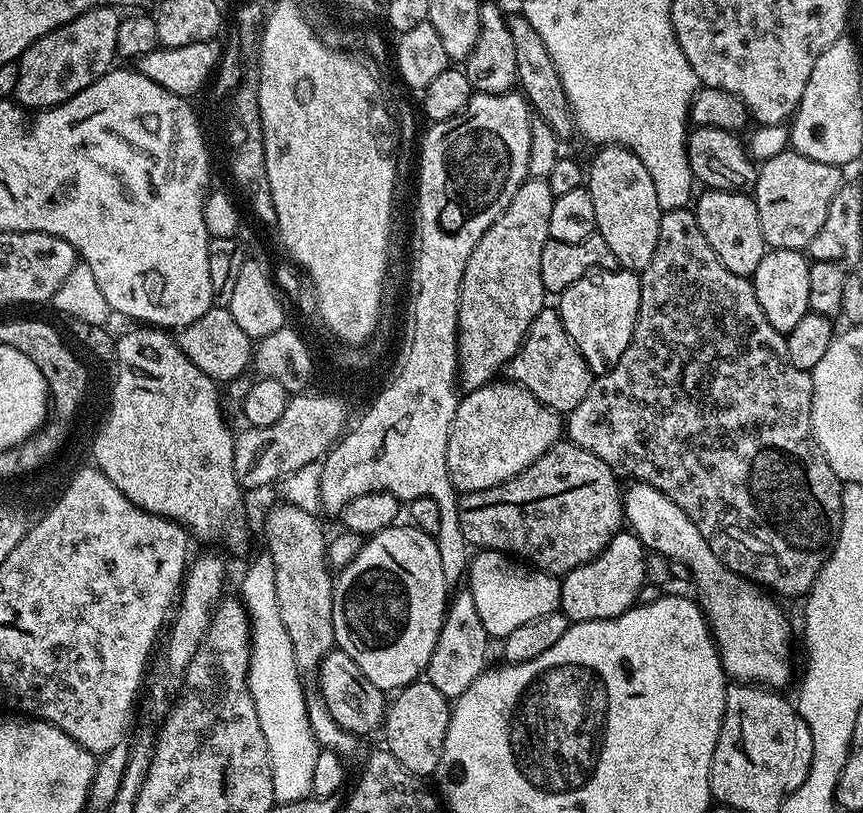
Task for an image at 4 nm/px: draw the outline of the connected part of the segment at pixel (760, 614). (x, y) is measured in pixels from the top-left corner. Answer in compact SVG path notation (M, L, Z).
M651 482L636 483L640 484L630 485L623 493L623 519L641 540L653 540L656 543L653 545L673 548L688 563L692 580L696 583L695 595L706 613L725 673L744 682L763 682L768 686L786 683L792 672L792 664L788 661L788 639L792 632L788 629L788 620L783 610L758 585L724 568L717 549L709 544L696 523L668 497L667 492Z

